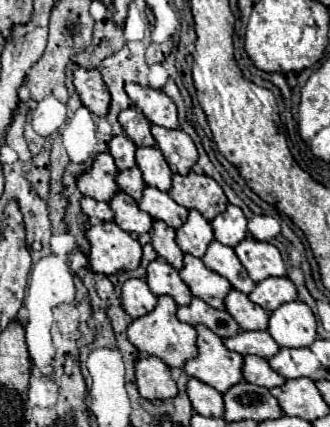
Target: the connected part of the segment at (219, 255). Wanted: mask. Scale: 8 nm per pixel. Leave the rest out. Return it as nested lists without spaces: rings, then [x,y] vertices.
[[[212,241],[208,245],[208,251],[202,257],[202,261],[210,271],[214,271],[214,273],[222,275],[224,279],[228,279],[228,283],[236,291],[242,291],[242,293],[248,295],[256,285],[254,281],[250,281],[246,269],[242,267],[242,263],[236,257],[232,247],[226,247],[226,245],[218,243],[218,241]]]

